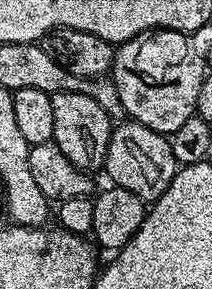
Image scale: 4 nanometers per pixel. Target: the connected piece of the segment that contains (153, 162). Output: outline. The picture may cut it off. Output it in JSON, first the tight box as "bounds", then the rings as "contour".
{"bounds":[104,122,179,202],"contour":[[[122,122],[110,133],[108,150],[104,161],[104,172],[110,175],[109,183],[116,188],[123,188],[136,194],[144,202],[153,202],[161,198],[164,190],[178,173],[179,162],[172,154],[169,139],[148,126],[133,122]]]}

